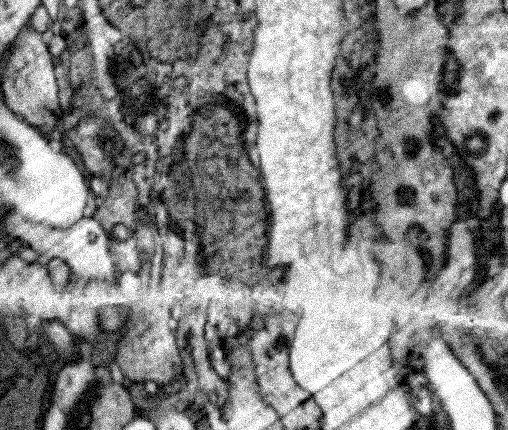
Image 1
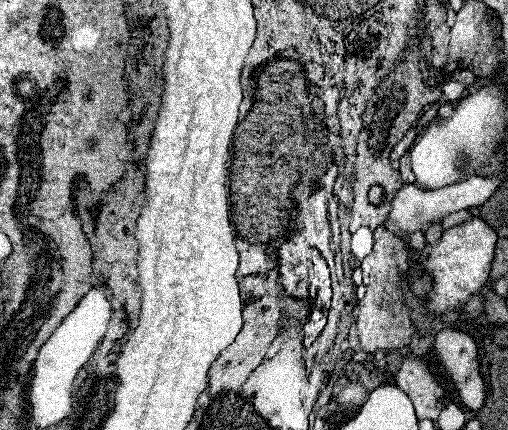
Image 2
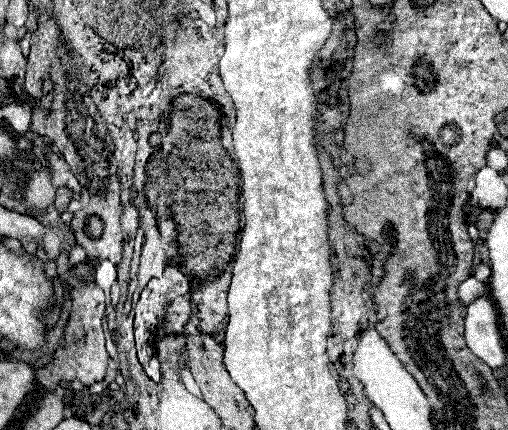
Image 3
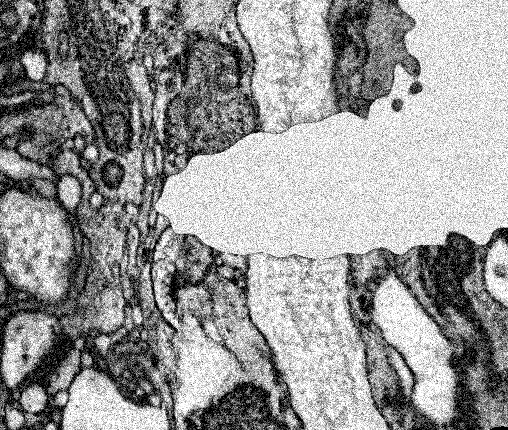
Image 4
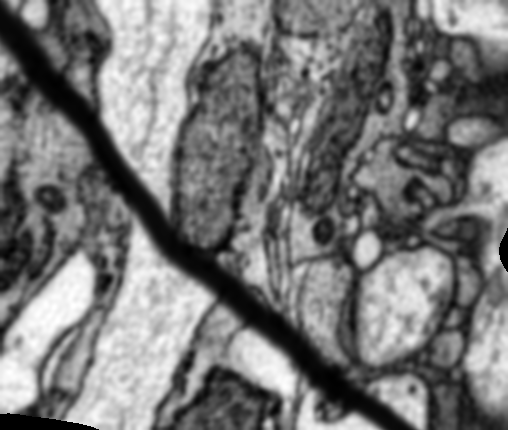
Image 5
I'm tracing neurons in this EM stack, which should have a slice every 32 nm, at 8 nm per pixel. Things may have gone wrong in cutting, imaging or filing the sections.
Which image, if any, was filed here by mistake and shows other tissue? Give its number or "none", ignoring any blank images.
none

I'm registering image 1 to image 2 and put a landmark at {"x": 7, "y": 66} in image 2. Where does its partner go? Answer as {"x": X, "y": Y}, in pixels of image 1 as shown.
{"x": 493, "y": 123}

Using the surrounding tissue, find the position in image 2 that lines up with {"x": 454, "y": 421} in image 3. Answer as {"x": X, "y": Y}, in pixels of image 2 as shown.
{"x": 8, "y": 374}

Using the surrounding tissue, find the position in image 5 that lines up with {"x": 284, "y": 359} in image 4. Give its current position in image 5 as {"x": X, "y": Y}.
{"x": 184, "y": 340}

